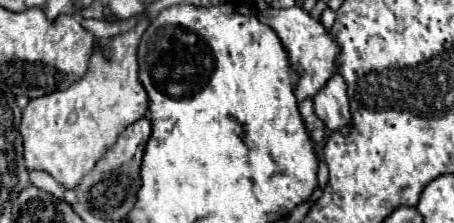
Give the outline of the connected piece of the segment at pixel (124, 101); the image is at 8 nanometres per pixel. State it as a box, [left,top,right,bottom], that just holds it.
[21,19,149,189]

